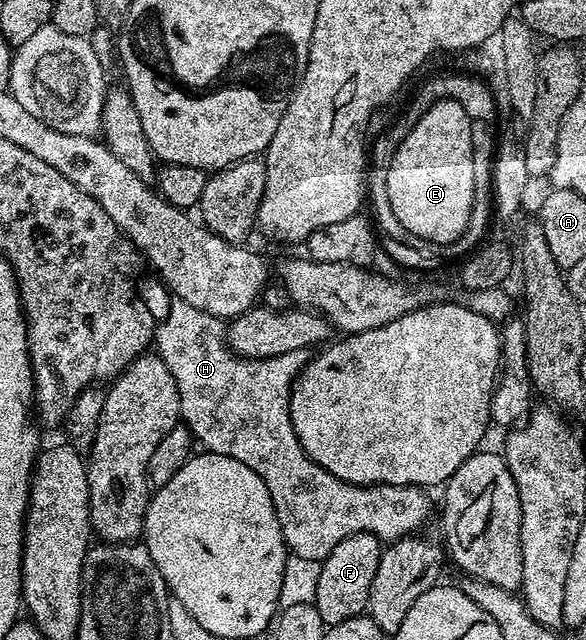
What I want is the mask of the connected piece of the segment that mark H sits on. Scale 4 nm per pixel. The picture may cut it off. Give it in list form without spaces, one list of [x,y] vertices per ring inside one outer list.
[[[175,299],[172,304],[171,316],[156,326],[153,347],[161,361],[169,365],[173,381],[177,381],[182,422],[198,442],[200,439],[207,446],[204,448],[210,454],[233,457],[241,461],[241,465],[249,465],[249,469],[253,469],[253,473],[265,481],[269,497],[273,497],[273,509],[290,554],[321,561],[353,533],[369,533],[381,541],[394,541],[418,532],[415,530],[431,515],[431,499],[427,496],[430,494],[424,488],[384,483],[362,487],[356,483],[346,483],[333,477],[333,473],[317,465],[317,461],[305,453],[291,420],[291,387],[295,378],[303,372],[303,366],[313,358],[310,350],[281,353],[268,359],[245,359],[227,346],[224,320],[201,309],[193,309],[193,305],[180,299]]]

